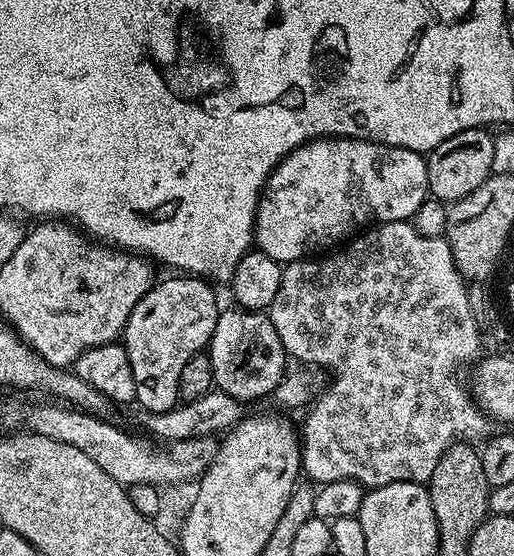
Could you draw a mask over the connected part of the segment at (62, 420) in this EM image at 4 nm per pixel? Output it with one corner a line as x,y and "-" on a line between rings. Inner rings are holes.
54,403
46,404
50,405
34,405
27,411
25,428
36,435
48,435
48,439
56,439
60,443
80,447
80,451
84,451
84,455
88,455
88,459
92,459
92,463
96,463
96,467
100,467
100,471
104,471
104,475
112,475
112,479
116,479
116,483
120,483
123,487
132,485
163,487
162,485
182,485
185,481
190,480
193,482
201,477
204,470
210,465
211,458
214,457
216,445
209,436
194,437
173,443
155,443
150,439
144,441
140,437
133,437
132,434
117,429
110,423
100,421
102,419
99,416
69,407
61,407

